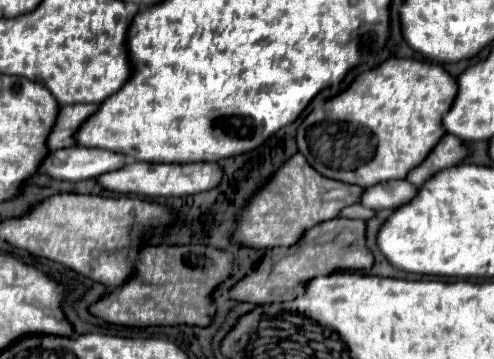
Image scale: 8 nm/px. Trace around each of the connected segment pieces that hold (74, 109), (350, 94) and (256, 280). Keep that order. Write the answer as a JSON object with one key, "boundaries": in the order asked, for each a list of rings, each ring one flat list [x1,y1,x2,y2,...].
{"boundaries":[[[71,104,71,106,61,106,57,124,47,140,51,150,59,148,71,148,77,144,75,132,81,128,81,124,99,110,97,104]],[[389,58,381,66,359,76,345,92,335,98,315,106,313,112,297,128,297,148,307,156,309,164,323,176,333,180,343,180,347,184,359,184,363,188,387,182,403,180,411,168,417,168,431,148,447,134,443,130,443,116,447,108,453,106,457,96,457,78,443,70,439,64,409,60,409,58]],[[335,218,317,224,303,236,303,240,299,240,299,244,293,244,289,248,275,248,273,252,269,252,269,256,271,254,273,258,267,260,265,268,257,268,251,276,243,278,231,290,231,298,253,304,287,302,293,300,299,284,307,284,317,276,329,276,337,270,363,270,373,266,373,256,365,244,365,220,349,218]]]}

